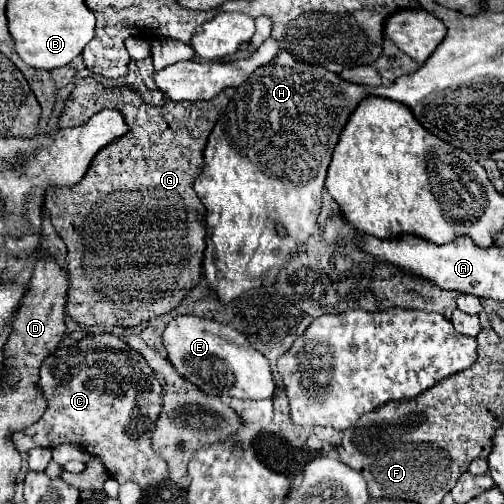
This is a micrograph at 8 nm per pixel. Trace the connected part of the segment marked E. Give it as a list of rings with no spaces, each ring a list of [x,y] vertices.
[[[177,316],[163,334],[163,344],[173,368],[199,386],[205,394],[231,398],[273,398],[275,382],[269,360],[255,350],[249,340],[221,322],[203,320],[197,316]]]

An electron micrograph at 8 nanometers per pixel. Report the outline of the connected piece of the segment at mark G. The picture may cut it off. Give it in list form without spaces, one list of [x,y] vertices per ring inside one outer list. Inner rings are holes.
[[[93,76],[79,80],[59,126],[83,126],[99,110],[115,108],[125,116],[129,134],[105,146],[103,152],[93,158],[79,184],[73,188],[53,188],[47,192],[45,208],[51,214],[53,228],[67,246],[67,274],[71,286],[65,312],[75,322],[83,326],[119,324],[129,328],[171,312],[199,284],[207,226],[205,206],[197,198],[193,182],[205,164],[203,148],[207,138],[233,94],[235,90],[227,88],[207,102],[165,100],[165,106],[147,106],[141,96],[129,88],[105,90]]]

